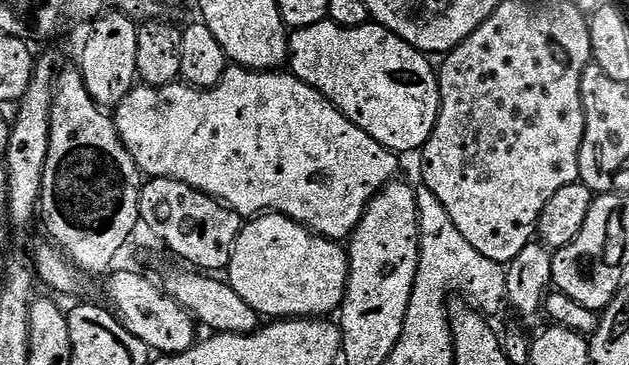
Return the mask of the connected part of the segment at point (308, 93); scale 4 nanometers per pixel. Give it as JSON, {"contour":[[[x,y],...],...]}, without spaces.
{"contour":[[[229,66],[225,70],[221,82],[217,82],[217,86],[212,88],[193,88],[186,82],[166,84],[160,88],[136,86],[114,109],[113,119],[121,142],[137,162],[139,171],[143,173],[144,177],[160,176],[161,178],[173,178],[177,182],[185,182],[189,186],[209,194],[215,200],[222,200],[228,208],[232,208],[234,212],[238,212],[244,218],[254,218],[268,212],[279,212],[281,215],[297,221],[298,224],[306,224],[316,236],[325,236],[336,242],[346,241],[350,237],[353,229],[361,222],[368,202],[385,185],[396,179],[395,171],[399,168],[400,157],[396,153],[381,146],[381,142],[377,142],[377,138],[369,138],[369,134],[365,134],[365,130],[357,127],[332,100],[326,100],[316,88],[301,82],[287,70],[256,72],[253,68]]]}

